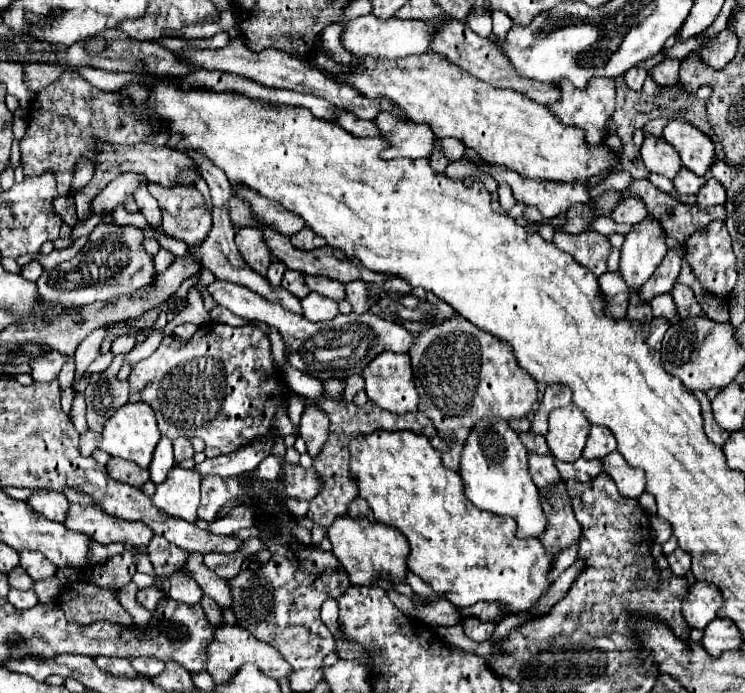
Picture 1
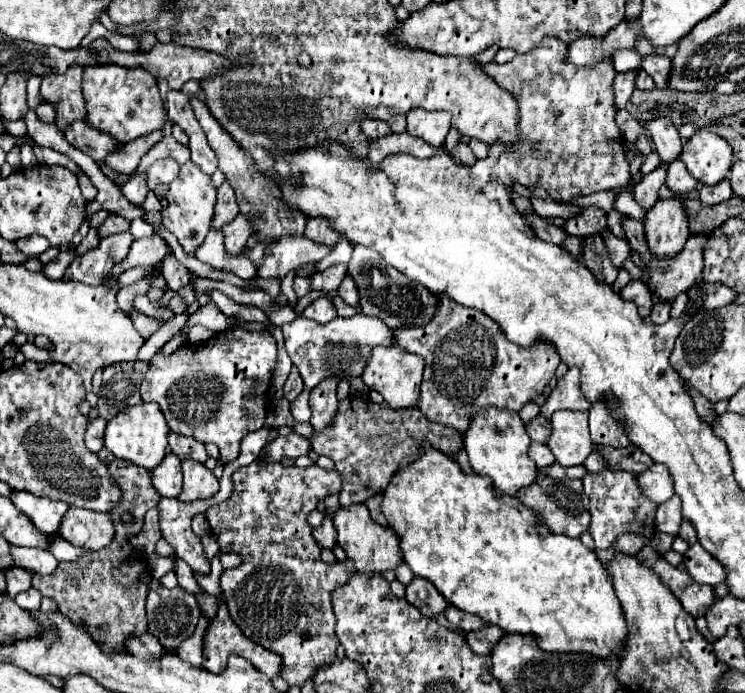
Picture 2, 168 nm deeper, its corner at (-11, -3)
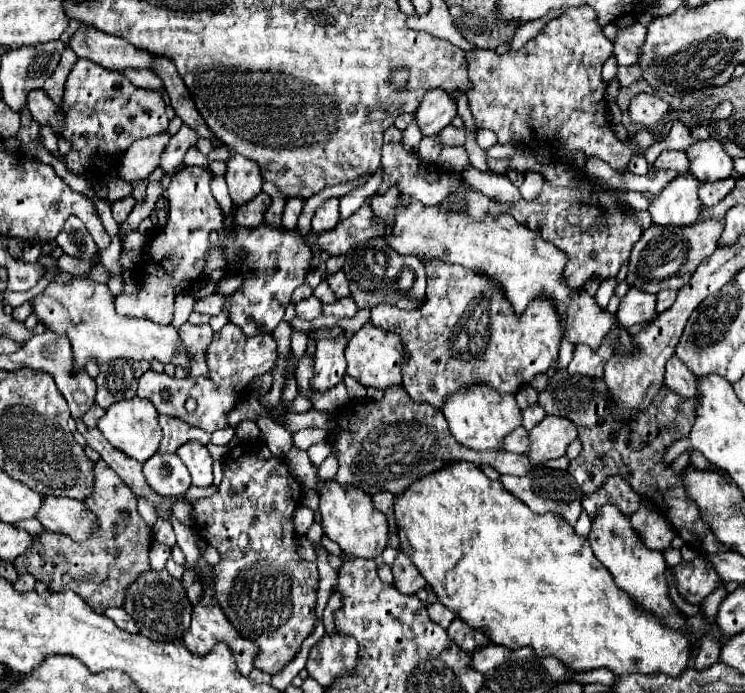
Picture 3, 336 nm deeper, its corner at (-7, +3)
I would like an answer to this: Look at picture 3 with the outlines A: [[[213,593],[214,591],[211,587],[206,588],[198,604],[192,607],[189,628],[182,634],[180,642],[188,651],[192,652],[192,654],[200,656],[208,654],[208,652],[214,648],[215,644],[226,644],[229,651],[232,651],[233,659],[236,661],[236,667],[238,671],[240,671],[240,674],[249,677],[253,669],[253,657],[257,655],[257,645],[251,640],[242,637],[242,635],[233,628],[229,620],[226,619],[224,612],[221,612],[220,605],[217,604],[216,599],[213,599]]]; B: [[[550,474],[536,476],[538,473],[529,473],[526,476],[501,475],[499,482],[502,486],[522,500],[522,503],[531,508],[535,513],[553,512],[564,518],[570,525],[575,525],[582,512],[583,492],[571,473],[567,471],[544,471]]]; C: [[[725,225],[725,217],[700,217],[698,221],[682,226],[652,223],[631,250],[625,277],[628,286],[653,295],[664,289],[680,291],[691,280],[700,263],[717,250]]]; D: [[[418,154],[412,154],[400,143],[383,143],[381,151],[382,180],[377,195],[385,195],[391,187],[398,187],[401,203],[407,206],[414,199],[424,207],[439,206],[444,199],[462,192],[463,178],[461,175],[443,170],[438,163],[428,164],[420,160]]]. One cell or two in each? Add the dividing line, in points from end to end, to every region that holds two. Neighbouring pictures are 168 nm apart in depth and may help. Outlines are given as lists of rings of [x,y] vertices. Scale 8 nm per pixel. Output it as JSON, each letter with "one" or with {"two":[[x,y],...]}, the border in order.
{"A":"one","B":"one","C":"one","D":"one"}

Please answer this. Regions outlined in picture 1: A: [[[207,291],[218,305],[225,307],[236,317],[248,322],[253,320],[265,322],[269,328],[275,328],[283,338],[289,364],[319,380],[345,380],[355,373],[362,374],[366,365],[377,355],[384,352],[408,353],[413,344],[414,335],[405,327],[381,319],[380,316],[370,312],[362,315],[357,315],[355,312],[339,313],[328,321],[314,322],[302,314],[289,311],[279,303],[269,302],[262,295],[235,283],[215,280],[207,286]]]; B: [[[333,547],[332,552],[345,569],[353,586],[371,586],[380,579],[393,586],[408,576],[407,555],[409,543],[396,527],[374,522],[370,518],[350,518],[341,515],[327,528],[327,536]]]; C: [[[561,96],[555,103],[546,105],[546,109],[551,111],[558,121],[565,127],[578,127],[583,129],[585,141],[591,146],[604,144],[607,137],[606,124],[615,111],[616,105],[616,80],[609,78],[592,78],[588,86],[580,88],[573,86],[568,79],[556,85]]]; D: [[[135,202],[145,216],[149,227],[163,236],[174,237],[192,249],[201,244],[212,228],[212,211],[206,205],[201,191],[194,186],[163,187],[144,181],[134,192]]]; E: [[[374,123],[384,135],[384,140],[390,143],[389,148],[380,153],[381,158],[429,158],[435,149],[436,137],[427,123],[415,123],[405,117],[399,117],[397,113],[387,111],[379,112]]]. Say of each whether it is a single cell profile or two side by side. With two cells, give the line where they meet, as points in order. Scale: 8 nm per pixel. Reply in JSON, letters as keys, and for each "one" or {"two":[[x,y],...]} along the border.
{"A":"one","B":"one","C":"one","D":{"two":[[148,184],[148,192],[158,202],[161,212],[161,227],[166,235]]},"E":"one"}

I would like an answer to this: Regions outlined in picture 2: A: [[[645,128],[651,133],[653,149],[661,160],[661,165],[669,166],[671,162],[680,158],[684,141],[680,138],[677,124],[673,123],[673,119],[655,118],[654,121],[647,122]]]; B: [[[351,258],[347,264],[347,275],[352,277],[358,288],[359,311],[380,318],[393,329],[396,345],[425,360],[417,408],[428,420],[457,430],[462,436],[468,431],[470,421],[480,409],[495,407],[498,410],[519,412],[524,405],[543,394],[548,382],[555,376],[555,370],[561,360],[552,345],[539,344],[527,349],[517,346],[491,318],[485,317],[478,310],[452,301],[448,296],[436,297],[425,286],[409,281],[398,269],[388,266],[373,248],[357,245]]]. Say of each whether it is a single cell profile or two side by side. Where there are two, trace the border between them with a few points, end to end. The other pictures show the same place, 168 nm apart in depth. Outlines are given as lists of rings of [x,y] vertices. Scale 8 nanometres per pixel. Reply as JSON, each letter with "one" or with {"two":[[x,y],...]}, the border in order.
{"A":"one","B":{"two":[[439,297],[438,308],[428,323],[393,329]]}}

